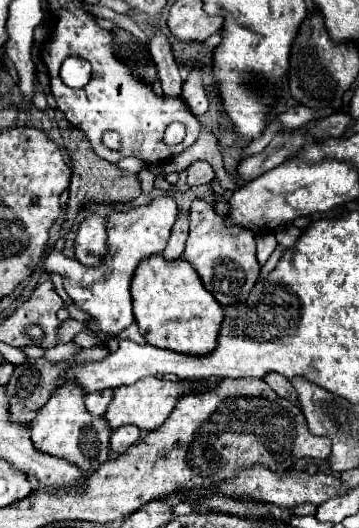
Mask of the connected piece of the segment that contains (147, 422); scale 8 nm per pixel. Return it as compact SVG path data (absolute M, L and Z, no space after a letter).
M152 376L142 378L134 384L124 385L113 390L113 402L107 408L107 414L103 414L103 418L109 426L109 430L117 430L119 426L127 426L127 424L133 424L145 432L157 430L169 418L171 410L175 408L175 402L179 400L179 396L185 390L189 390L189 382L185 382L185 380L169 382L169 380L161 380L161 378L157 380Z

